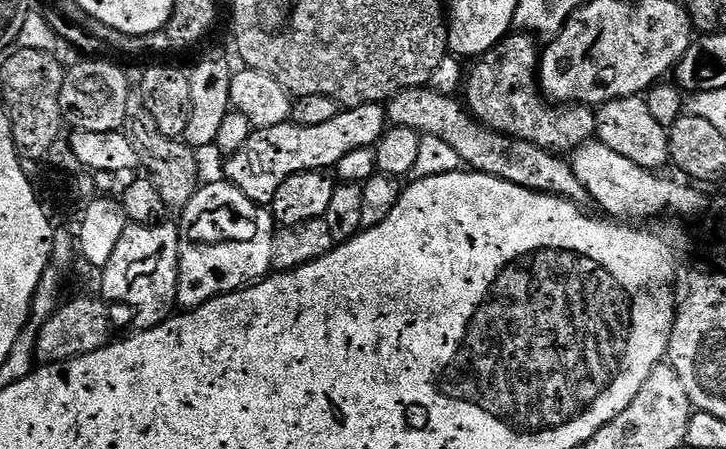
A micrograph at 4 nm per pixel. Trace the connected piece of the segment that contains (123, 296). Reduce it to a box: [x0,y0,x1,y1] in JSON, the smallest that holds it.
[102,222,182,330]

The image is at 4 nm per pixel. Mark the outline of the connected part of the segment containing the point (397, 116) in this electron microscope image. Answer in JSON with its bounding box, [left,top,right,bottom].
[387,86,589,206]

